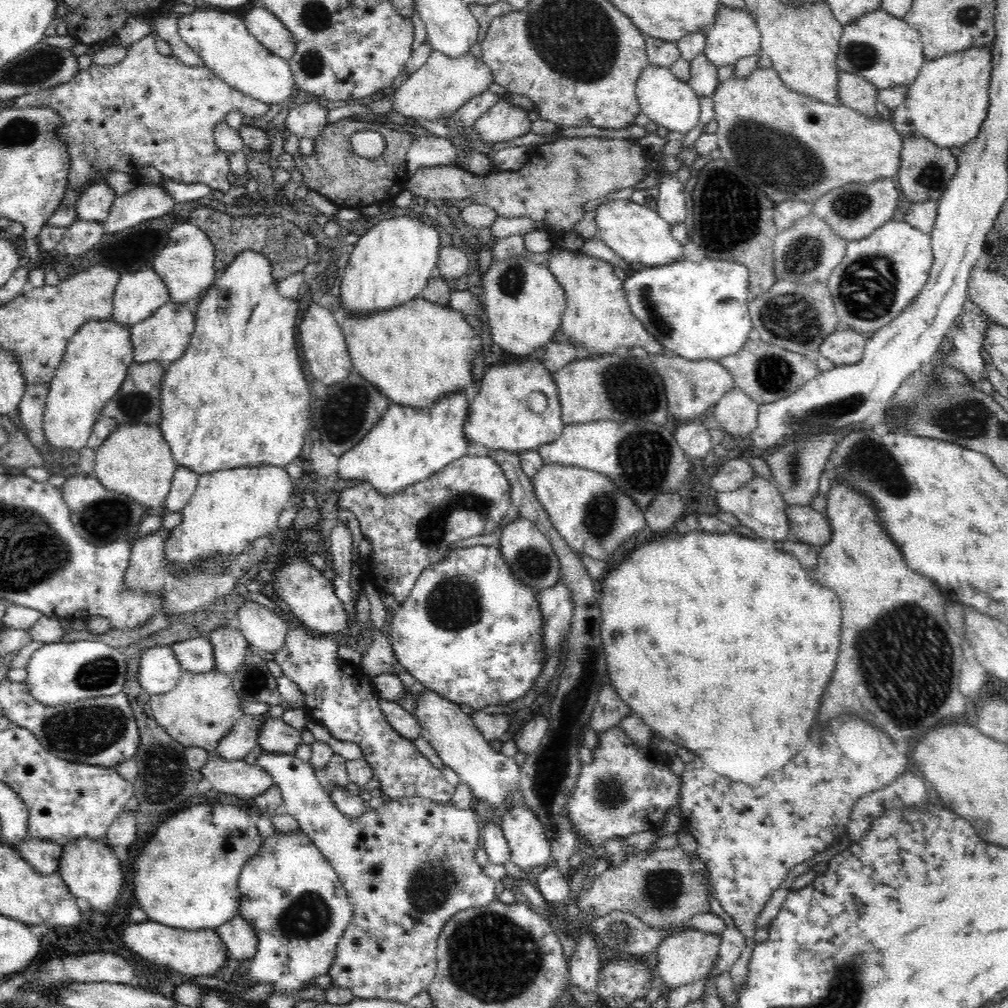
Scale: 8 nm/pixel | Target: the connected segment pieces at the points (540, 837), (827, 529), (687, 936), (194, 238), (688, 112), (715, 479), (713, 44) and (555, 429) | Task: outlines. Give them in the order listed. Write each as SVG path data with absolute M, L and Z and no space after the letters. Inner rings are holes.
M512 806L502 816L501 827L507 838L512 862L521 869L551 863L551 848L542 824L527 806Z
M788 505L785 511L791 539L817 548L831 539L832 529L827 516L810 505Z
M696 929L670 934L656 948L658 954L656 978L658 983L666 990L671 990L705 978L717 960L720 944L720 934L710 934Z
M184 222L168 234L168 244L156 256L153 269L166 285L170 302L174 304L189 304L197 302L197 298L205 292L216 278L214 268L215 249L210 235L200 226Z
M648 64L646 70L640 74L636 86L636 96L639 108L650 121L658 127L667 128L669 132L678 132L686 135L699 124L701 115L699 96L686 82L680 80L669 68Z
M748 457L745 458L723 458L718 472L712 476L712 488L718 492L734 492L746 484L752 482L754 469L750 466Z
M721 5L714 24L706 32L706 42L703 54L706 58L720 68L720 66L735 66L742 56L754 56L761 52L761 34L754 17L748 10L728 8Z
M526 359L522 362L502 363L492 365L482 378L482 388L473 402L469 404L469 413L463 428L464 434L469 442L479 442L489 450L507 450L512 454L522 454L528 450L537 450L544 444L550 444L562 436L565 424L561 415L561 402L558 396L558 388L554 383L553 374L543 366L541 360L532 361ZM532 392L541 392L547 398L548 408L543 413L534 413L528 407L526 398Z

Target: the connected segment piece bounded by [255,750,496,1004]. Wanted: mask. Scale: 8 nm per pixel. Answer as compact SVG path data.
M263 750L255 764L274 779L284 801L283 811L299 822L300 830L323 852L348 893L354 916L338 942L336 958L328 970L332 984L351 990L355 998L380 998L408 1004L434 980L437 942L444 924L458 912L482 908L496 900L496 881L484 875L475 860L481 834L476 813L470 808L460 809L451 803L438 804L414 796L392 798L378 810L368 806L362 816L348 818L336 808L309 762L295 754Z

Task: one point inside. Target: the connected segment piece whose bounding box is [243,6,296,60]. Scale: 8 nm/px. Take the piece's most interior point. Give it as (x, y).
(265, 26)

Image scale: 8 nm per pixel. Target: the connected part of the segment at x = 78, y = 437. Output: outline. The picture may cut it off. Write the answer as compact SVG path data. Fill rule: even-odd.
M90 320L70 338L64 356L54 378L50 380L50 390L44 409L42 426L47 442L62 450L82 450L90 438L93 426L101 417L102 408L116 397L133 359L134 345L131 341L130 326L122 326L115 320Z

